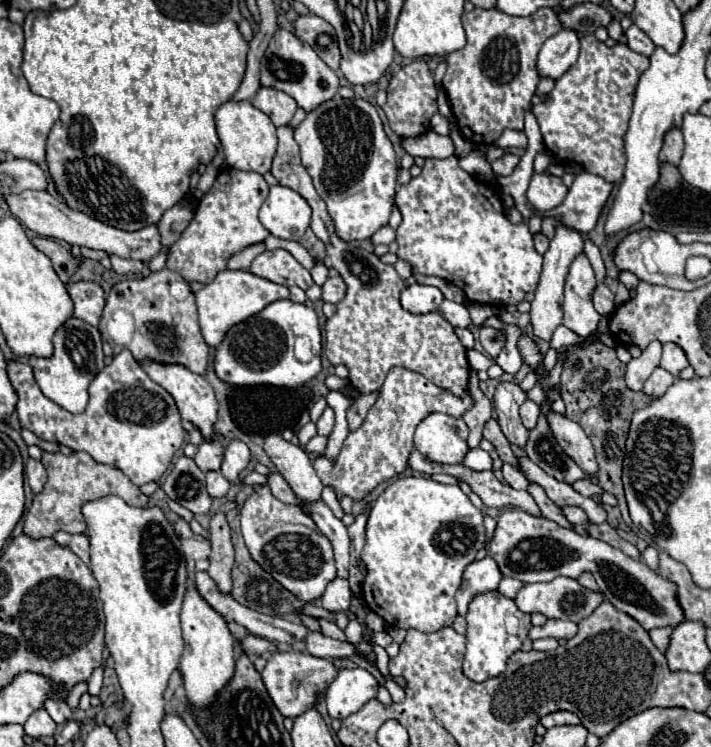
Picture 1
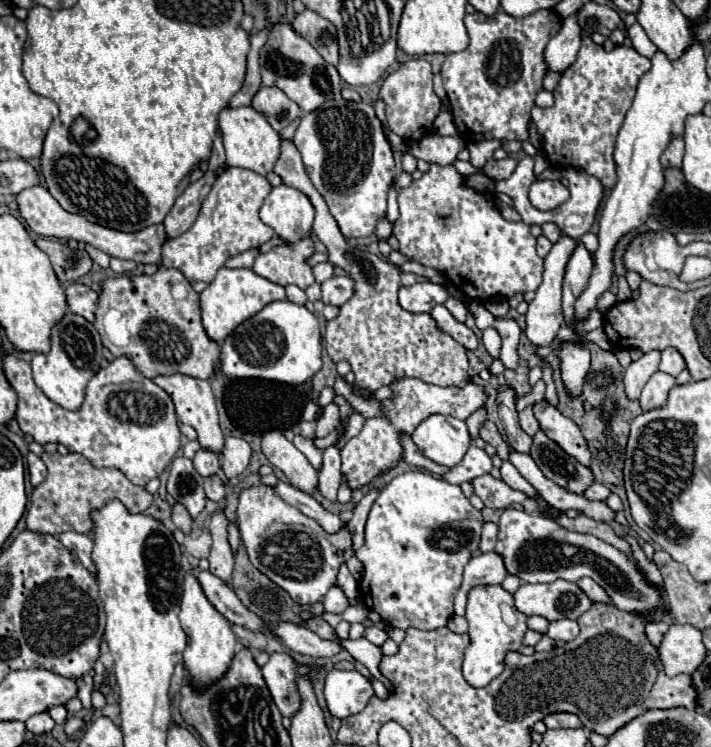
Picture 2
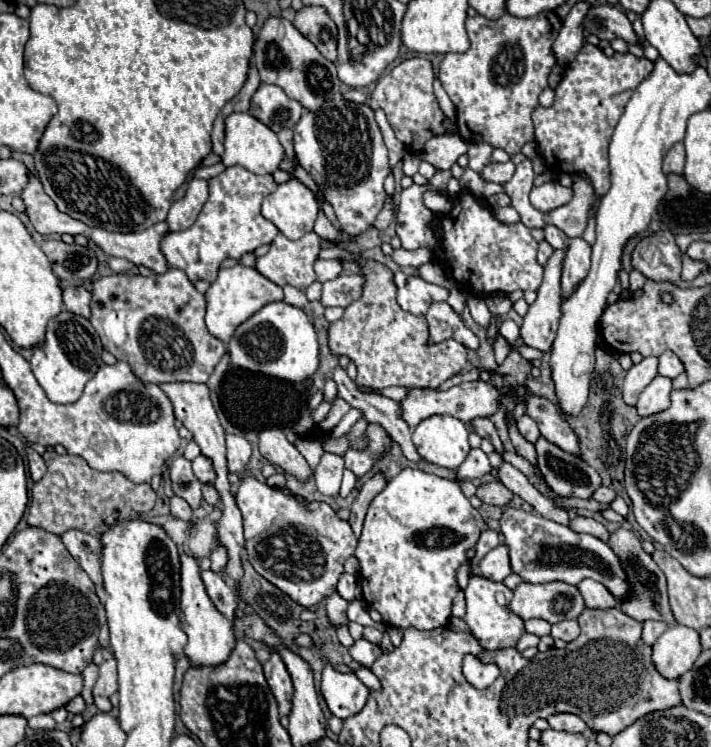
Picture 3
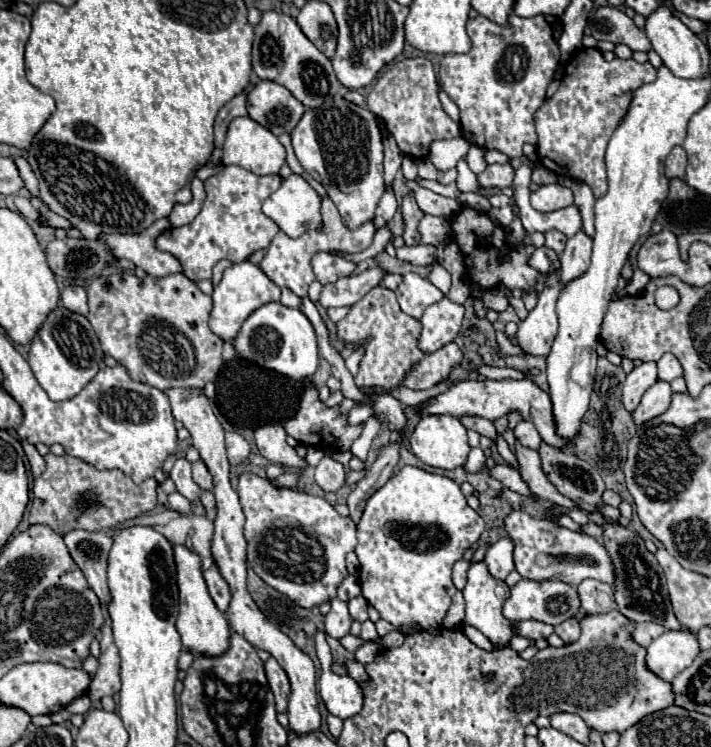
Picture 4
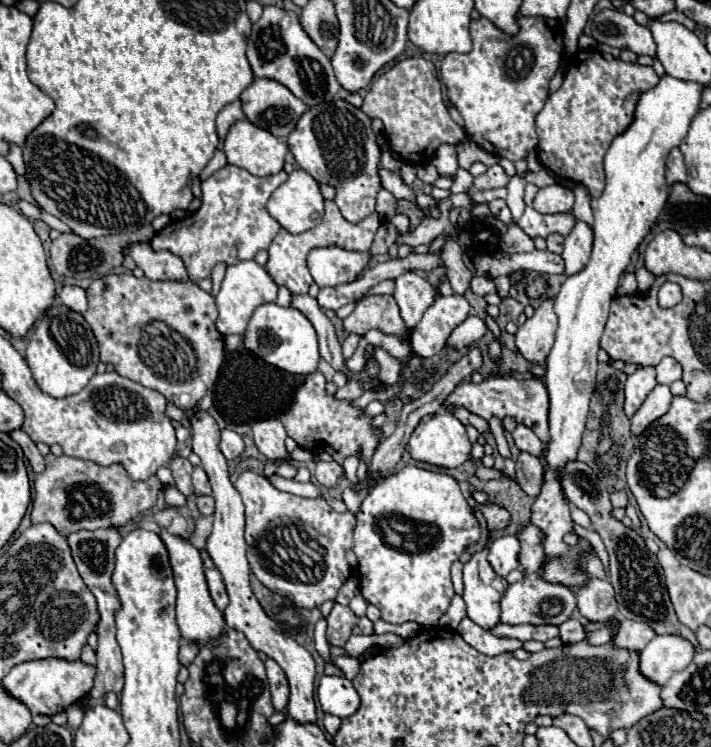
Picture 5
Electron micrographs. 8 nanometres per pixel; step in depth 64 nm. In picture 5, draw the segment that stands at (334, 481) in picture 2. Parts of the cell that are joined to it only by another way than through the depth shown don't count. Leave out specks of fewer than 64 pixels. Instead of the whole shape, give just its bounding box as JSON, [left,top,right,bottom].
[316,462,342,486]

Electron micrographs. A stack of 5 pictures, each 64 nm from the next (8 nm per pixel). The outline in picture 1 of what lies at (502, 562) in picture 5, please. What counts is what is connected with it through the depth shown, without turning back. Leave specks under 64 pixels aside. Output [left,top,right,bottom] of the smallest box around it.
[456,554,502,616]

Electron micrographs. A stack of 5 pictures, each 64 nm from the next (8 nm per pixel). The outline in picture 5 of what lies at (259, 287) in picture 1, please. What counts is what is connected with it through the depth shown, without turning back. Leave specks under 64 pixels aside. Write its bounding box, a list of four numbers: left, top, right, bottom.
[216,260,276,336]

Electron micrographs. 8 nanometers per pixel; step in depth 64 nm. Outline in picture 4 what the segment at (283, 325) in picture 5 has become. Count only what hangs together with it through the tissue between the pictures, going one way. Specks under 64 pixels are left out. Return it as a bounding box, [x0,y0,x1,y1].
[234,302,318,378]

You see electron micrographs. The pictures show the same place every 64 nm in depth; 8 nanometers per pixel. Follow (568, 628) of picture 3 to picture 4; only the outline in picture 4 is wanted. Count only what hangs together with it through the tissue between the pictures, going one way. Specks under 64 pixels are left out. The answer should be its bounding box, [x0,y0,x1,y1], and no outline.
[554,618,580,644]

